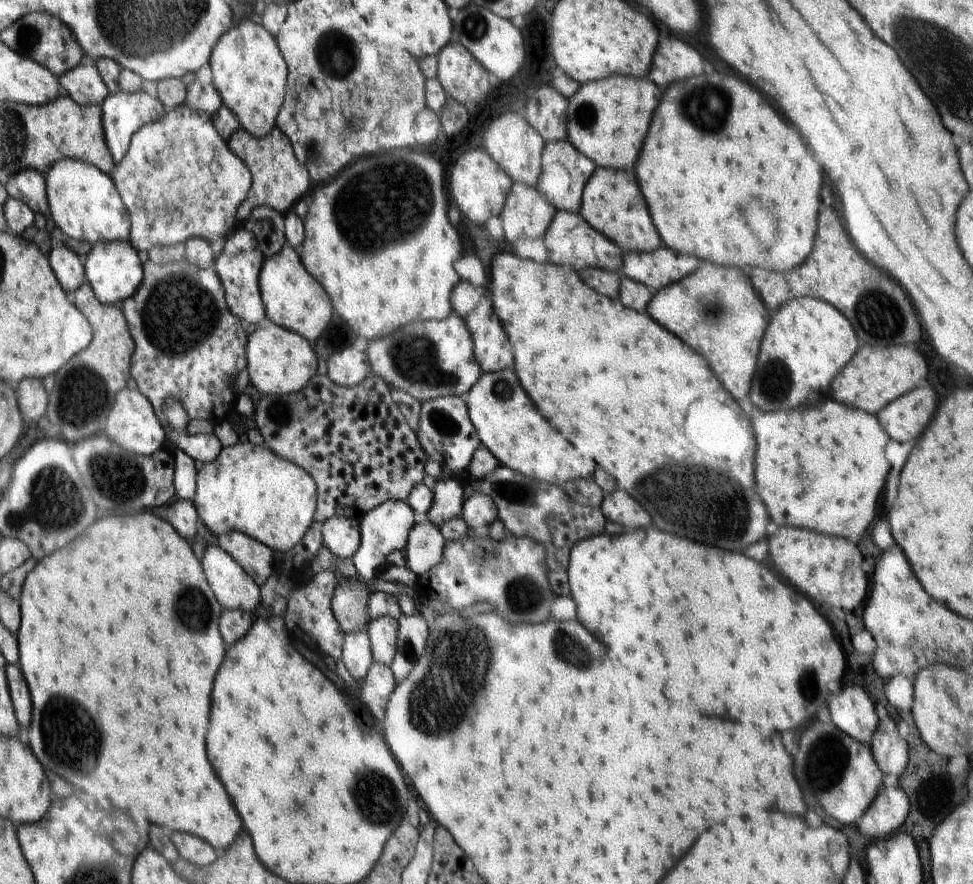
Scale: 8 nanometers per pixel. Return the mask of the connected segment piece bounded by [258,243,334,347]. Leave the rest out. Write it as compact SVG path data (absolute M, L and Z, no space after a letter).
M284 244L274 256L265 257L258 284L261 286L260 294L262 294L267 319L282 328L287 328L290 332L300 334L302 338L308 340L310 346L314 347L317 338L328 326L334 314L334 307L326 290L306 272L300 258L301 255L290 244Z

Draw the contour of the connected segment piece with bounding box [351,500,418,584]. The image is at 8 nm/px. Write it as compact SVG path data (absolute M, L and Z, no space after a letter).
M385 500L361 518L359 521L360 548L356 550L356 554L351 559L359 578L364 584L369 584L373 579L378 579L378 572L382 572L388 565L388 555L391 552L404 554L410 530L412 530L416 519L418 517L411 506L407 502L397 500Z

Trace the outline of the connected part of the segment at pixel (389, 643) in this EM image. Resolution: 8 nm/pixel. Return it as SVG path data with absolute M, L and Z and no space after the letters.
M380 616L370 619L365 628L370 641L373 660L390 666L394 660L398 636L398 617Z

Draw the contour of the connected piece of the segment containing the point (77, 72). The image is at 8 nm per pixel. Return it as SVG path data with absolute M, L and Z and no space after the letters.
M95 64L75 66L61 74L61 83L66 94L82 106L101 105L108 95L108 89Z

